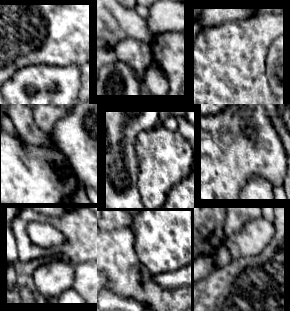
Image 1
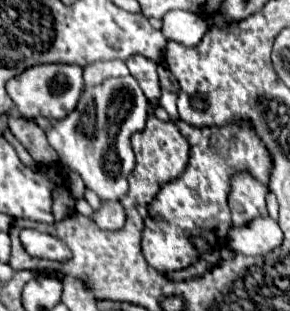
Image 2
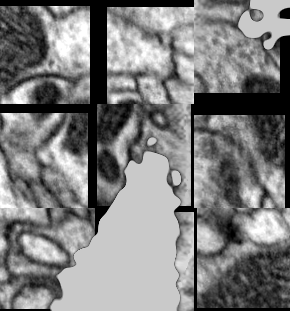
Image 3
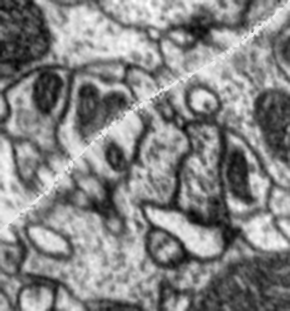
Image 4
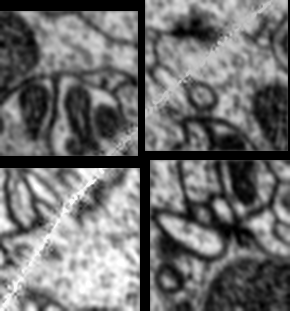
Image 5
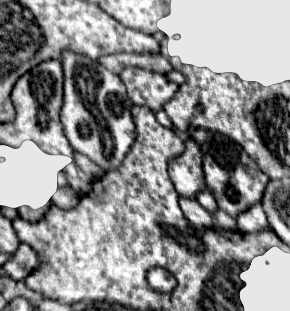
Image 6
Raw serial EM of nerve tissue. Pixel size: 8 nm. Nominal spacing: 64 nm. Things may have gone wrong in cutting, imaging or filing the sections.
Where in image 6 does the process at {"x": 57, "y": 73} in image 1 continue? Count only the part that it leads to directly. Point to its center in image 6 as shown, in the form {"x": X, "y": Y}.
{"x": 38, "y": 97}

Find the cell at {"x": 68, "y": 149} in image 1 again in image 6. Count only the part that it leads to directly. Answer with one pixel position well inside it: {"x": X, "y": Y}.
{"x": 96, "y": 116}

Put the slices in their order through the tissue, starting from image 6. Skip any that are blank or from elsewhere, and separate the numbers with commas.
6, 5, 4, 3, 2, 1

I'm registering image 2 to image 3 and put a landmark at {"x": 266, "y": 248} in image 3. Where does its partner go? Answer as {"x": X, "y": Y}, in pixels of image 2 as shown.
{"x": 261, "y": 258}

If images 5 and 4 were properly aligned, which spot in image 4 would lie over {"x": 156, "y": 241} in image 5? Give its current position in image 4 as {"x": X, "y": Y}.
{"x": 150, "y": 239}

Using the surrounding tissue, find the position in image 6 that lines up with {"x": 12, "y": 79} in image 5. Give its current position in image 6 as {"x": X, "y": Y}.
{"x": 24, "y": 64}

